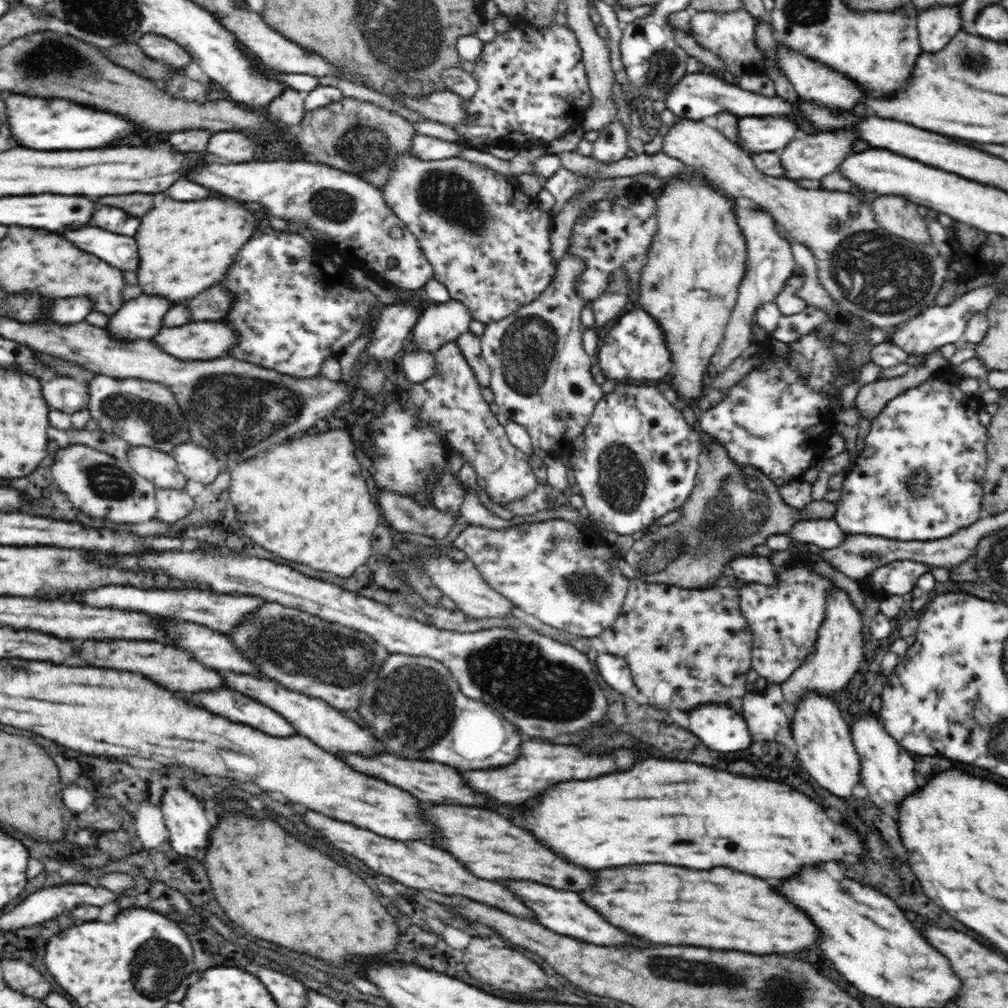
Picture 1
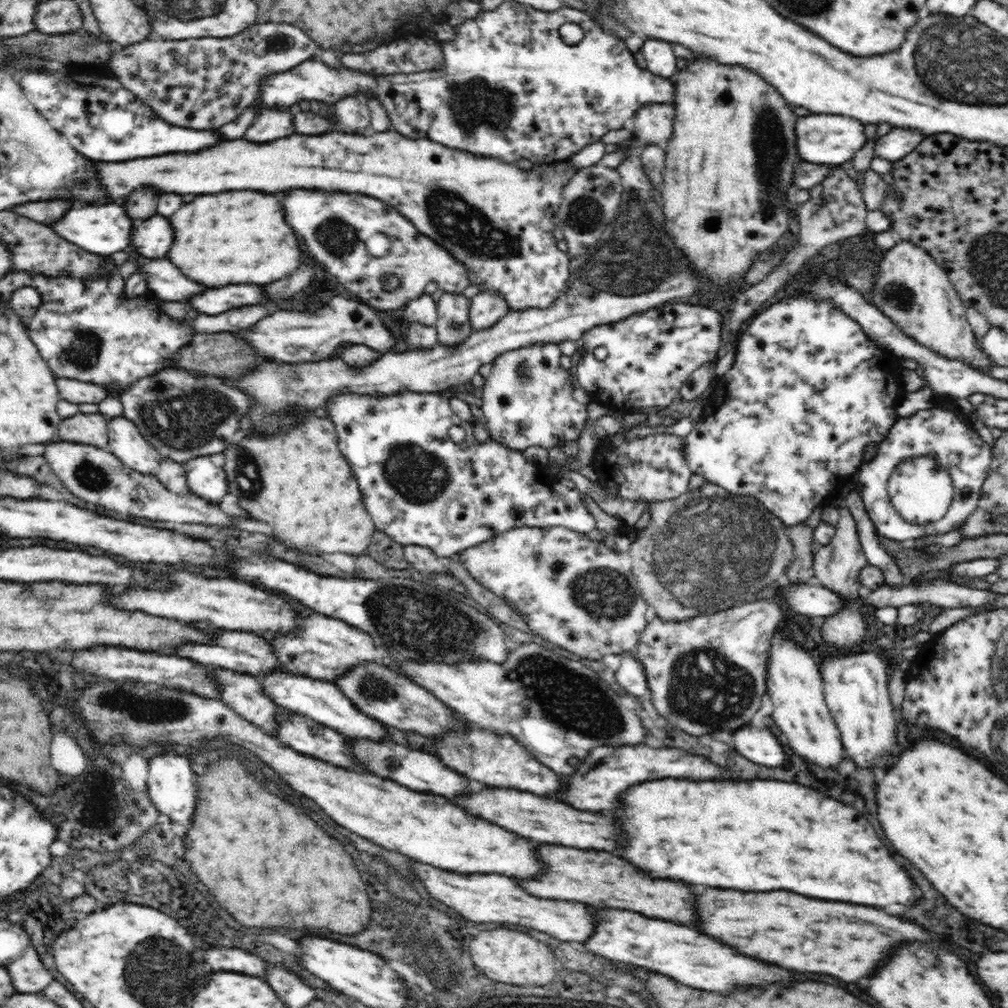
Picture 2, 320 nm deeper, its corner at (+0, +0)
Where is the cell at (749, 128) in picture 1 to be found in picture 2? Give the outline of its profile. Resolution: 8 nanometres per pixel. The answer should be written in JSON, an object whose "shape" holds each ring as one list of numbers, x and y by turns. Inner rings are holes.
{"shape":[[842,115,798,116,796,120,796,141,798,155,804,161,814,164,836,165,850,160,856,152,867,144,864,123,858,119]]}

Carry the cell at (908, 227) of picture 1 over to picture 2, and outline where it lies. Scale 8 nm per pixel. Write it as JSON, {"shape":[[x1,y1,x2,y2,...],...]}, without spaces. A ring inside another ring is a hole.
{"shape":[[901,240,883,253,869,296,872,305,922,347,988,375,993,363,966,319,966,306,937,261,916,244]]}

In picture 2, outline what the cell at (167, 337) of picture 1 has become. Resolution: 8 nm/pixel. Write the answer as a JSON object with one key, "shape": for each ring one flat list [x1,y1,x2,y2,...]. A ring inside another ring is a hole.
{"shape":[[334,295,329,304,318,310,294,312,294,310,278,310,276,314,260,320,258,324,232,332,236,337,244,339,258,356,272,358,280,363,314,363,330,359,342,344,363,344,380,355,389,354,396,346,396,338,386,328,384,322,376,316,370,305,344,300]]}

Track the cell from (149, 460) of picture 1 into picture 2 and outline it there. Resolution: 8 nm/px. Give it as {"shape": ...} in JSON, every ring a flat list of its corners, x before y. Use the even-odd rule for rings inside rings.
{"shape":[[122,416,107,423,110,451,128,468,145,475,154,475,162,455,142,436,132,421]]}

